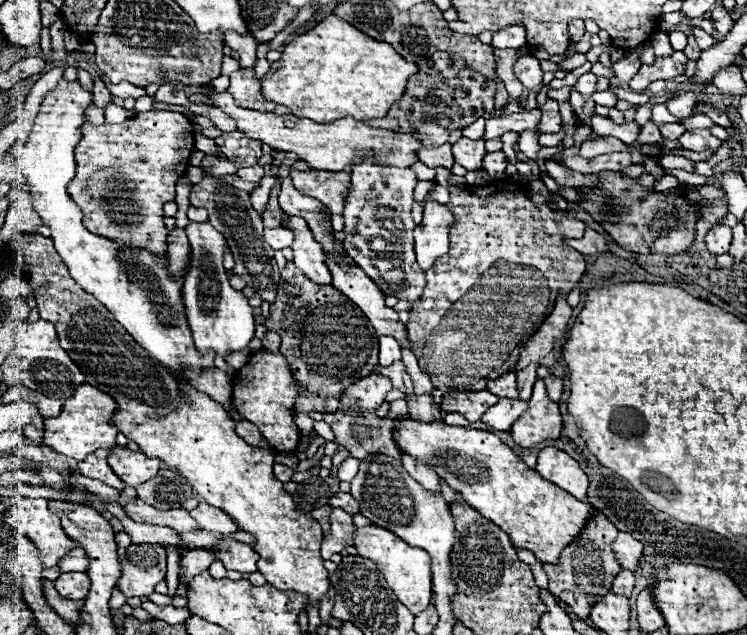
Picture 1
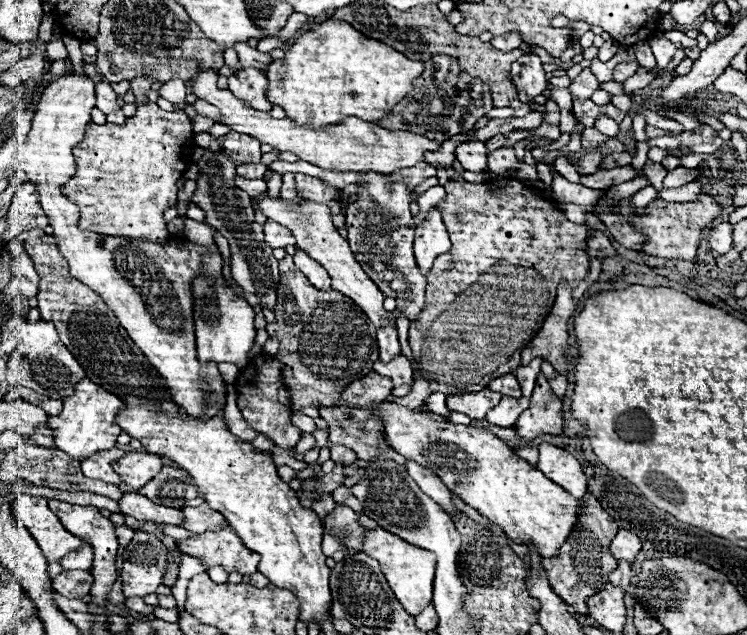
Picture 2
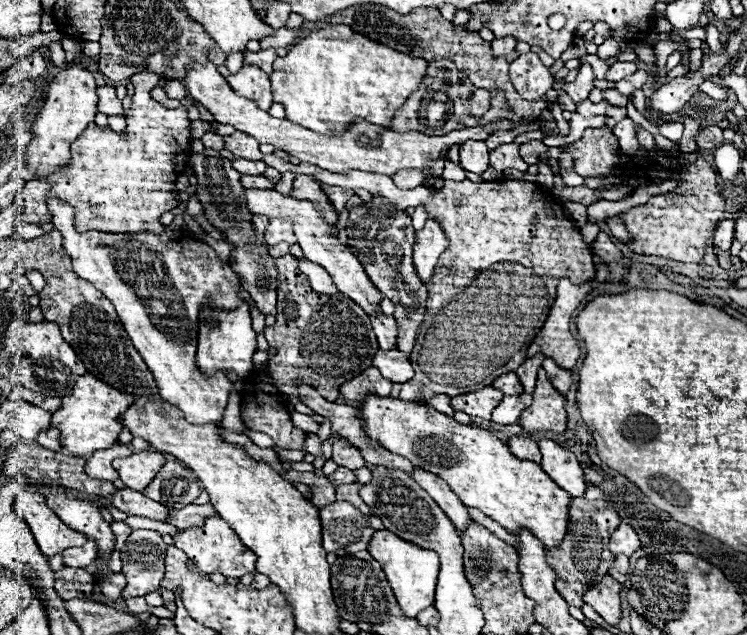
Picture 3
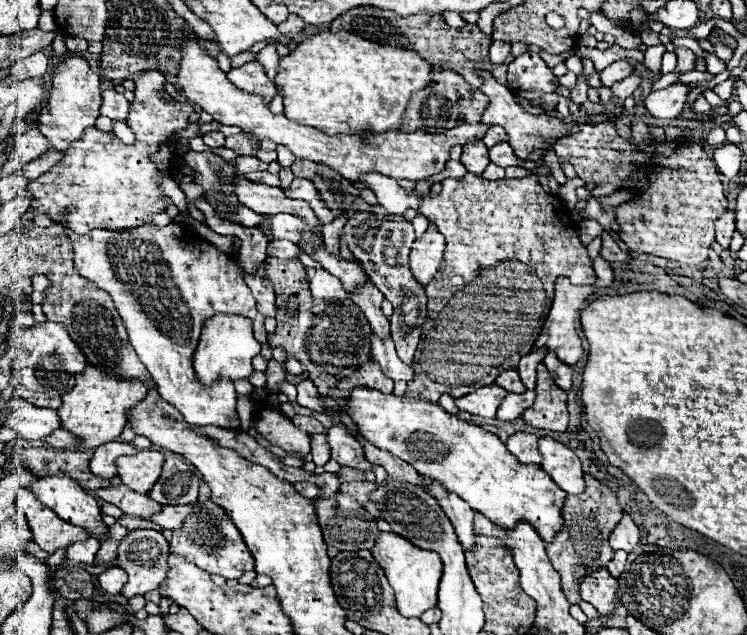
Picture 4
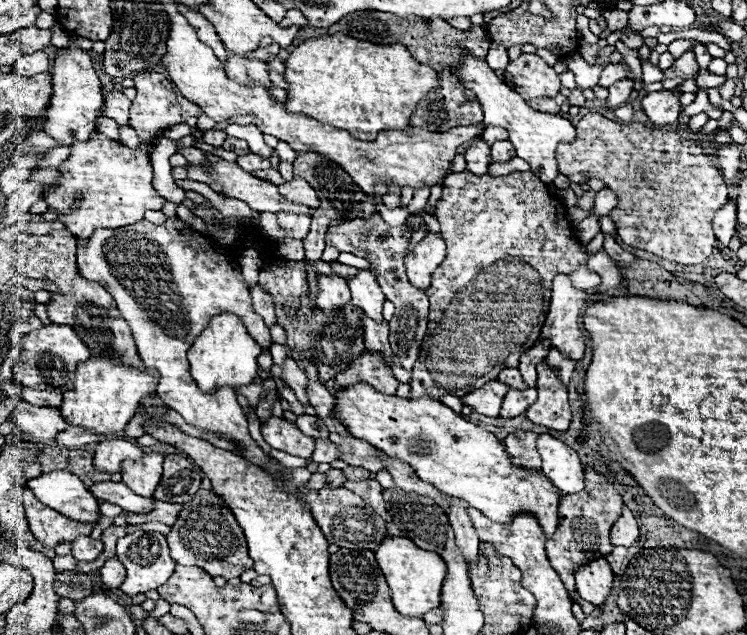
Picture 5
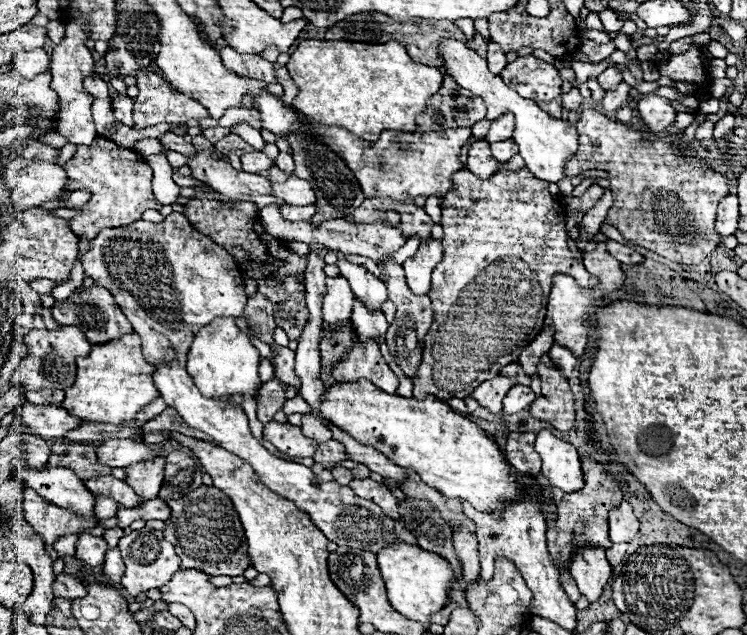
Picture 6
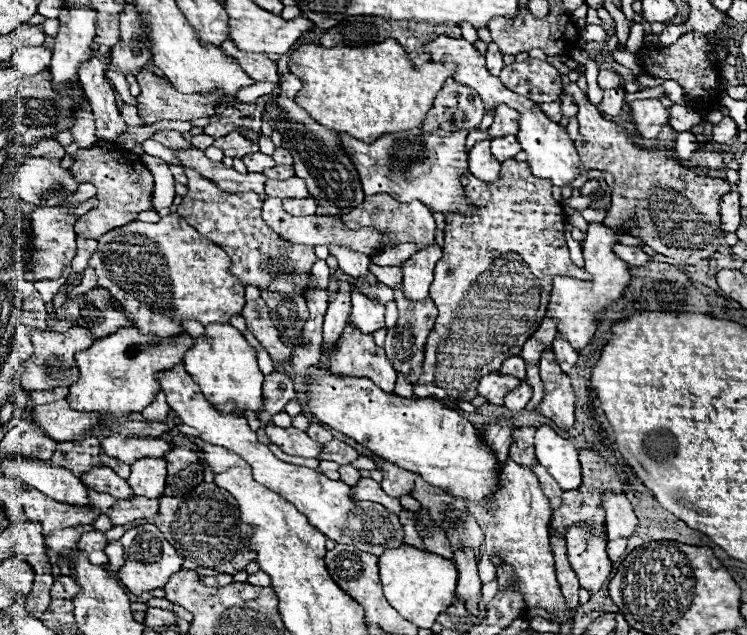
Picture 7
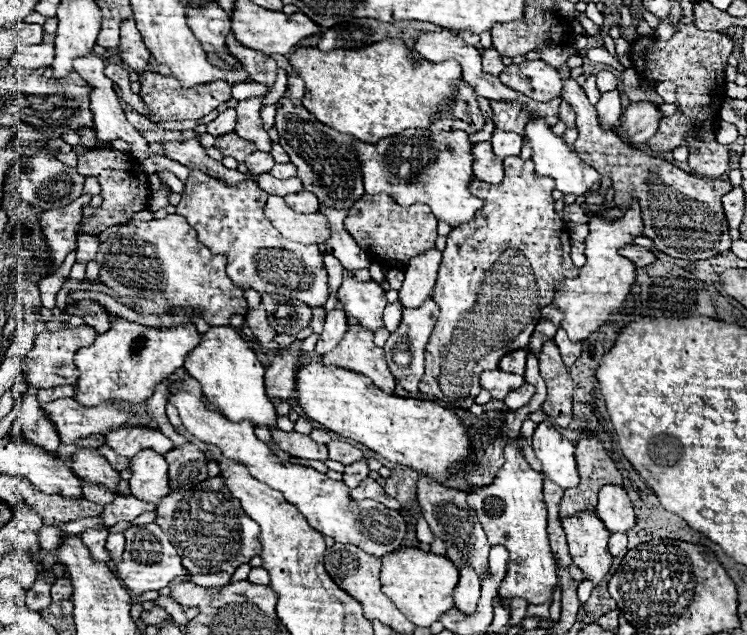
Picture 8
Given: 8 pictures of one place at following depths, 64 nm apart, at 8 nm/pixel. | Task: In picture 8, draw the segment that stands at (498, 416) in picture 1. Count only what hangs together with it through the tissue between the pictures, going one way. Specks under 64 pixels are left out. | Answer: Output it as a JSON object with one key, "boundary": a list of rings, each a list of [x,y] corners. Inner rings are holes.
{"boundary":[[[524,384],[524,386],[520,386],[518,390],[512,390],[512,392],[504,398],[504,404],[506,404],[510,410],[518,410],[518,408],[526,406],[532,396],[534,396],[534,386],[532,386],[532,384]]]}

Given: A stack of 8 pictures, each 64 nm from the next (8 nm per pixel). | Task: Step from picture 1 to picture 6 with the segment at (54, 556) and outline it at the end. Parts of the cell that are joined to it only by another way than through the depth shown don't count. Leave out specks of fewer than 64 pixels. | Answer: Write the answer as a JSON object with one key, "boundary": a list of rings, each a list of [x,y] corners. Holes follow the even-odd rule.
{"boundary":[[[28,486],[22,488],[22,502],[24,502],[28,524],[34,528],[36,534],[42,536],[44,544],[52,544],[54,540],[66,534],[90,532],[98,524],[96,518],[78,516],[64,508],[48,504]]]}

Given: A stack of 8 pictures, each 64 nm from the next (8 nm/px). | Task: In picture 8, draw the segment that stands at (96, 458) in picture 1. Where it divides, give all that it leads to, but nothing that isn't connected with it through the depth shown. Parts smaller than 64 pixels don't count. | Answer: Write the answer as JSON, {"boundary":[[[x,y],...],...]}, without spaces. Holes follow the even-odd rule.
{"boundary":[[[136,426],[120,428],[106,434],[106,446],[110,446],[112,450],[120,452],[120,456],[126,456],[126,458],[136,456],[136,452],[144,448],[152,448],[158,454],[166,454],[174,448],[174,444],[162,432],[152,432]]]}

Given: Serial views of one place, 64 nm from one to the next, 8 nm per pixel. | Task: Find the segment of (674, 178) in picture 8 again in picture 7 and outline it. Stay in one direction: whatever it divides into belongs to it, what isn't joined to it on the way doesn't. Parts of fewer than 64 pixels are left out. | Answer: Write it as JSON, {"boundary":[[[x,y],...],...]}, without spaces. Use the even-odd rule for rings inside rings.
{"boundary":[[[574,82],[564,92],[572,94],[578,104],[580,132],[574,142],[580,156],[580,170],[602,170],[614,176],[612,206],[604,224],[640,238],[644,246],[650,246],[654,252],[674,258],[680,264],[712,258],[712,254],[724,246],[718,204],[720,198],[730,192],[728,182],[684,168],[668,154],[668,150],[638,146],[634,136],[620,124],[606,120]],[[628,220],[634,220],[634,224]]]}

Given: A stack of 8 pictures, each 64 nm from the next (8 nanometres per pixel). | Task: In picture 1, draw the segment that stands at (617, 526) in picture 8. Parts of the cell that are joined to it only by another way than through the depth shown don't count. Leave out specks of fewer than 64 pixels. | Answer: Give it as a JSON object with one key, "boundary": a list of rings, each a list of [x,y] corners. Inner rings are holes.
{"boundary":[[[620,532],[618,538],[612,544],[612,550],[614,550],[614,554],[616,554],[616,558],[618,558],[618,562],[622,564],[624,570],[636,572],[640,556],[642,556],[642,544],[638,540],[634,540],[626,532]]]}

